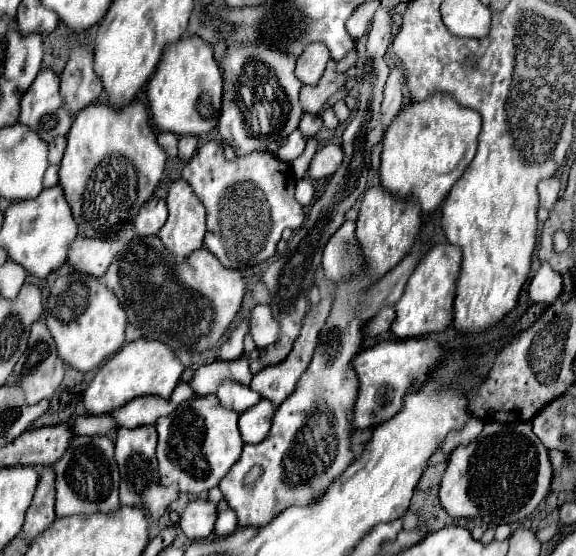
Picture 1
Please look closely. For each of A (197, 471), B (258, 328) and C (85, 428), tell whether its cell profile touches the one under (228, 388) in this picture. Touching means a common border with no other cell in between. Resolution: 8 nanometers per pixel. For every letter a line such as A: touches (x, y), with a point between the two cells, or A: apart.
A: touches (225, 406)
B: apart
C: apart

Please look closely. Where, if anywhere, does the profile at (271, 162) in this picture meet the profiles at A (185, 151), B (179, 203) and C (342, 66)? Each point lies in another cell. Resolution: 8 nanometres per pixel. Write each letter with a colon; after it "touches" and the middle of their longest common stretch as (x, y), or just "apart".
A: touches (191, 157)
B: touches (201, 203)
C: apart

